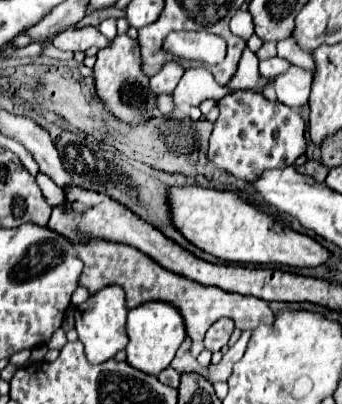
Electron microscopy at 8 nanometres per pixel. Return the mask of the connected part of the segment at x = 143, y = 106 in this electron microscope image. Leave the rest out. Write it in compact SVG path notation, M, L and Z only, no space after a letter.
M129 36L113 38L109 48L99 50L97 62L93 66L93 78L97 88L95 92L103 102L105 110L111 116L115 116L119 122L125 122L131 128L145 124L157 112L157 94L149 88L149 76L145 76L141 66L143 66L143 60L139 54L139 44Z

